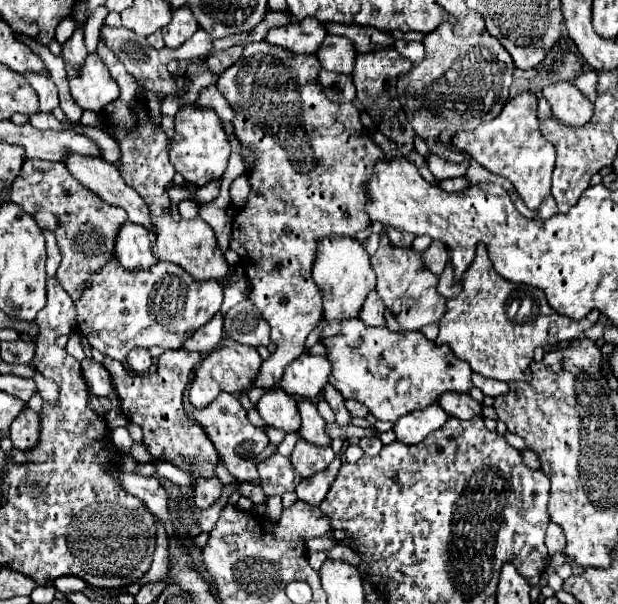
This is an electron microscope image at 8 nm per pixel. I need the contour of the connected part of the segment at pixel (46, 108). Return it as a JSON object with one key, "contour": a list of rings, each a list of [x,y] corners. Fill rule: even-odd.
{"contour":[[[24,75],[24,77],[28,79],[28,83],[38,93],[42,113],[52,113],[56,107],[60,107],[58,89],[56,89],[56,85],[52,83],[50,77],[46,77],[46,75]]]}

